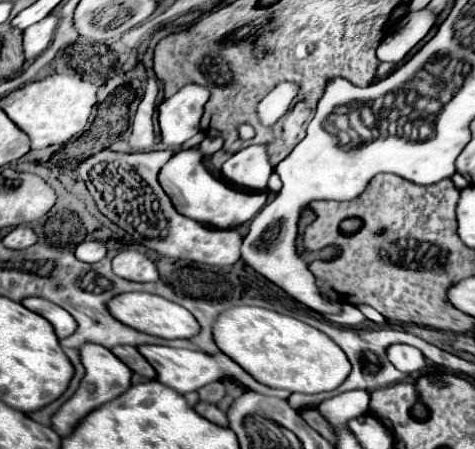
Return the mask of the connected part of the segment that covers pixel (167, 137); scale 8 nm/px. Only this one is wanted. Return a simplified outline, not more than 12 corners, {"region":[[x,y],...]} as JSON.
{"region":[[187,84],[159,106],[163,144],[199,132],[211,94]]}

